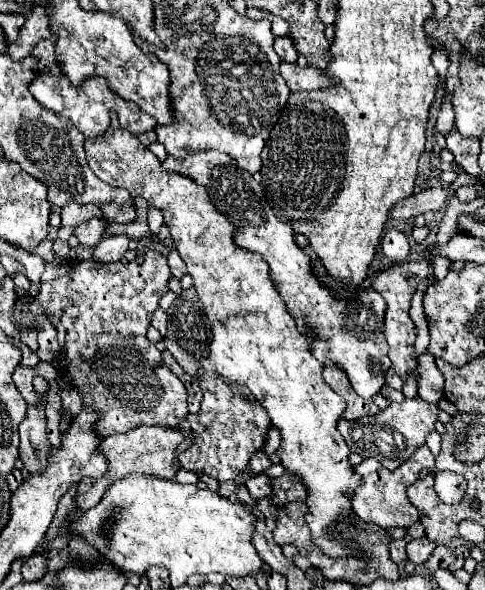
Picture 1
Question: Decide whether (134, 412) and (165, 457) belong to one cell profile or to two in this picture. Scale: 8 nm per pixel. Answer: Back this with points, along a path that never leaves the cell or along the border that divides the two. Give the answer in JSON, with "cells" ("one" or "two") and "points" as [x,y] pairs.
{"cells":"two","points":[[104,438],[108,437],[109,435],[127,432],[129,431],[129,429],[134,429],[135,427],[144,424],[166,425],[168,428],[182,428]]}

